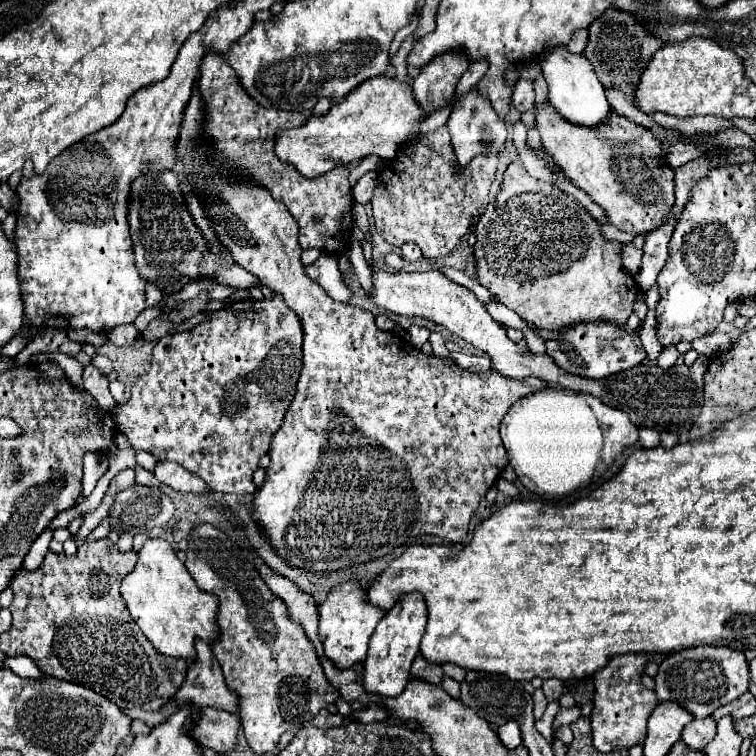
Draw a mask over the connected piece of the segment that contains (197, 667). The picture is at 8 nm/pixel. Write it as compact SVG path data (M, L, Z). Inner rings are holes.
M197 639L197 641L195 641L195 651L197 651L197 657L195 657L195 659L191 661L191 665L189 665L187 681L181 685L179 693L168 701L163 709L159 709L157 712L141 711L141 709L122 709L123 713L129 715L133 720L143 720L151 727L166 721L170 715L177 711L179 705L183 705L183 703L187 703L187 701L195 703L197 707L215 707L215 709L225 709L225 711L229 711L229 713L235 713L235 711L237 711L237 695L227 689L225 679L223 679L223 673L221 673L221 669L219 669L219 663L215 661L215 655L211 653L209 643Z

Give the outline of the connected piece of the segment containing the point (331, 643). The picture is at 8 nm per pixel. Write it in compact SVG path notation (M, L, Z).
M351 579L347 583L331 589L331 593L327 593L327 599L323 601L323 605L319 605L319 635L325 645L325 655L339 669L347 669L347 667L355 665L357 661L365 661L369 637L373 635L373 631L383 615L385 615L383 609L373 607L367 601L367 589L359 581Z

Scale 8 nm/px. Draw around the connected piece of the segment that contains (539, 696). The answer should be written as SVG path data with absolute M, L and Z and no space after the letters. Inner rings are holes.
M535 689L535 693L533 693L533 705L535 705L535 719L541 719L543 717L543 713L545 713L545 709L547 709L547 697L545 697L545 693L543 693L543 689Z

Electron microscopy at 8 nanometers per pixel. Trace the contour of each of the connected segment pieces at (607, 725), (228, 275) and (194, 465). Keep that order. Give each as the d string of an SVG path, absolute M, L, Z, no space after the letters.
M627 653L613 657L599 673L593 675L595 683L595 699L593 699L593 715L591 715L591 729L593 729L593 745L601 753L609 753L613 749L629 749L637 743L643 743L647 731L647 719L655 705L655 693L641 685L641 673L645 663L655 659L657 663L663 655L647 655L647 653Z
M239 265L223 269L221 273L215 273L215 275L219 275L219 283L221 285L231 285L231 287L239 287L239 289L247 289L251 285L259 285L257 277L253 277L251 273L245 273L245 269L239 267Z
M277 293L271 299L265 301L253 301L253 299L245 299L245 301L235 301L231 305L227 305L225 309L219 309L213 313L213 317L201 325L195 325L189 331L183 333L173 333L173 335L165 335L157 341L157 345L153 347L153 355L151 355L151 369L141 375L137 379L137 383L131 389L131 397L127 403L117 405L113 421L117 431L125 433L129 443L133 445L133 449L143 449L143 451L151 451L159 461L175 461L181 467L185 467L187 471L195 473L197 477L201 477L213 491L219 493L255 493L257 487L253 483L253 473L259 469L259 459L263 455L267 455L269 451L269 443L271 437L275 435L275 431L283 425L283 417L295 397L297 391L297 379L301 373L301 321L299 317L285 305L283 297L279 297Z

